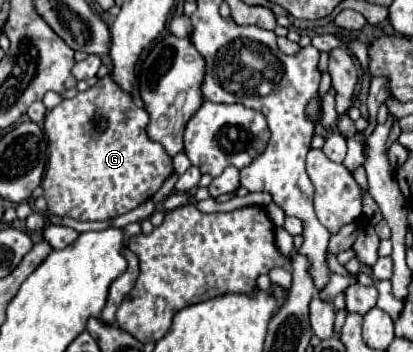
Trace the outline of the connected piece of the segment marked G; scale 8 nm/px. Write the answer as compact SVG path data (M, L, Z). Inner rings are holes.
M110 77L50 109L44 119L50 157L42 179L48 215L104 221L148 201L172 173L172 157L148 137L148 123L148 111L138 109Z

